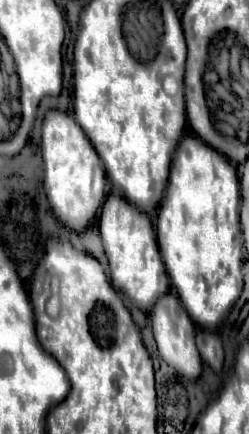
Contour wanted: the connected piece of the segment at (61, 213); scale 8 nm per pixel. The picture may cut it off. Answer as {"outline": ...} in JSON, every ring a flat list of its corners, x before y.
{"outline":[[50,110,42,124,42,158,44,158,44,192,52,214,56,220,68,230,80,234,84,232,96,218,106,198,106,176,100,156,92,148,84,130,76,124,76,120,58,110]]}

